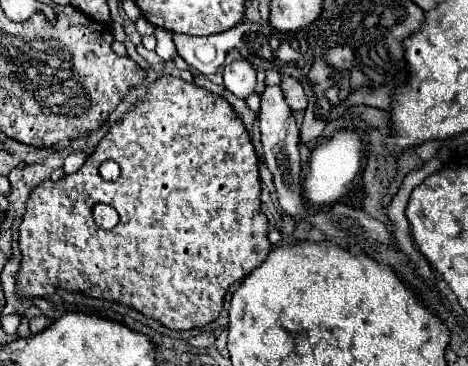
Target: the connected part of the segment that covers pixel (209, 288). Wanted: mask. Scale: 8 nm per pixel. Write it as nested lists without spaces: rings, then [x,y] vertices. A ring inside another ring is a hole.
[[[162,75],[150,83],[146,95],[110,127],[90,159],[76,173],[64,175],[60,181],[46,179],[32,189],[20,223],[18,241],[22,261],[16,275],[16,293],[22,299],[36,299],[48,297],[56,289],[66,289],[134,307],[168,329],[184,331],[204,327],[220,315],[228,287],[244,279],[270,253],[268,219],[260,211],[260,191],[258,157],[232,105],[224,97],[200,89],[194,83]],[[106,159],[116,161],[122,169],[114,183],[104,181],[98,173],[98,167]],[[96,203],[108,203],[118,211],[120,220],[114,229],[106,231],[96,225],[92,217]],[[34,223],[40,227],[36,233],[34,229],[26,229]]]

